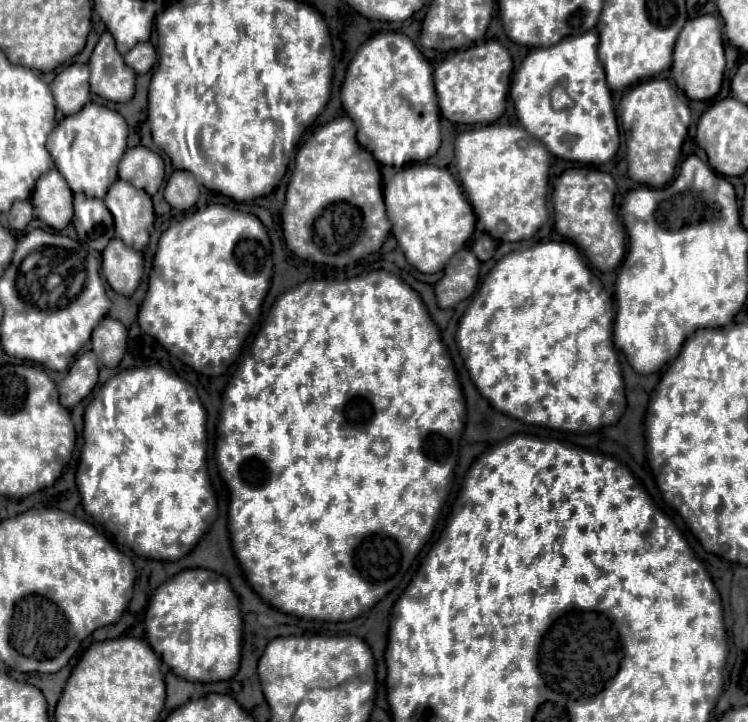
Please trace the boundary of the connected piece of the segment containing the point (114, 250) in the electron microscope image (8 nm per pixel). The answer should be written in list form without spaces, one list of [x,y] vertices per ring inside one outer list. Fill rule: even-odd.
[[[114,237],[102,251],[102,275],[116,293],[126,297],[132,295],[140,285],[142,273],[144,273],[142,253],[120,243],[120,239]]]

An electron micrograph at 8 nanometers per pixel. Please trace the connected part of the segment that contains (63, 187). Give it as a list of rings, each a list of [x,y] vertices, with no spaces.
[[[56,169],[46,171],[36,181],[36,187],[32,193],[32,207],[34,207],[34,217],[38,217],[42,223],[46,223],[56,231],[64,229],[70,223],[72,191]]]

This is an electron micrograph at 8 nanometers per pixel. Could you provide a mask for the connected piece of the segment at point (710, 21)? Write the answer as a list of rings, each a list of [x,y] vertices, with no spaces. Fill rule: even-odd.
[[[700,15],[690,19],[684,29],[680,31],[674,47],[674,65],[672,77],[676,85],[694,101],[706,101],[716,97],[722,85],[726,59],[724,59],[724,45],[718,21],[714,15]]]

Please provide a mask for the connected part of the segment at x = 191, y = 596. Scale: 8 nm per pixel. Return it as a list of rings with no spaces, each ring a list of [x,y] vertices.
[[[186,569],[186,571],[180,571],[178,575],[174,575],[170,581],[162,583],[162,585],[154,591],[154,595],[150,597],[150,603],[148,603],[146,613],[148,613],[148,621],[146,621],[146,617],[144,617],[144,625],[146,625],[146,639],[148,639],[150,647],[152,647],[152,649],[162,657],[162,661],[164,661],[172,671],[176,671],[176,675],[178,675],[178,677],[182,677],[182,679],[186,679],[186,681],[212,683],[212,681],[226,681],[226,679],[230,679],[230,677],[234,677],[234,675],[236,675],[238,665],[240,665],[242,617],[240,617],[240,609],[238,609],[238,597],[236,597],[236,593],[232,591],[232,587],[230,587],[230,583],[228,583],[228,579],[226,579],[226,577],[222,577],[222,575],[218,575],[218,573],[210,571],[210,569]]]

